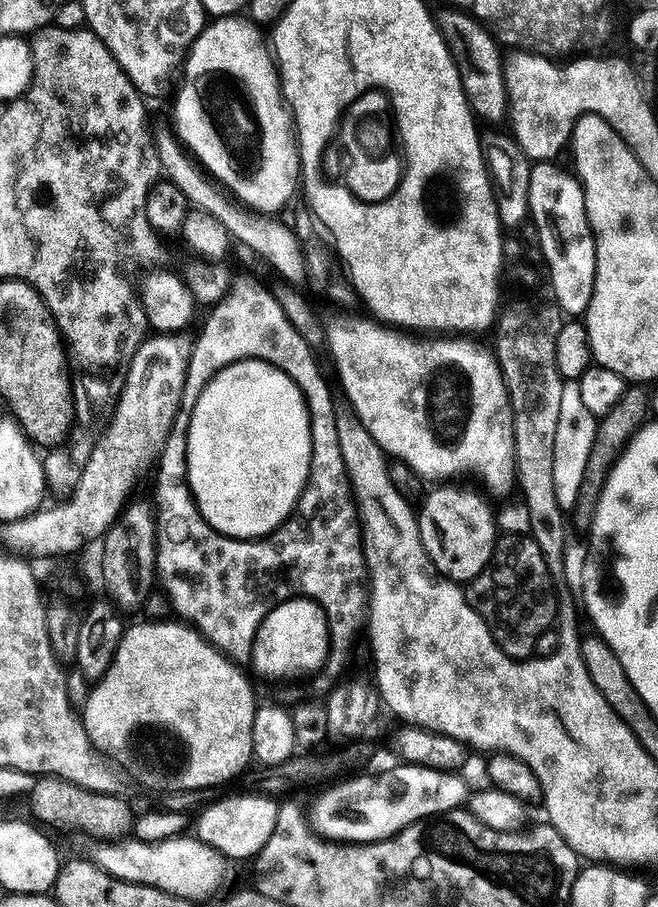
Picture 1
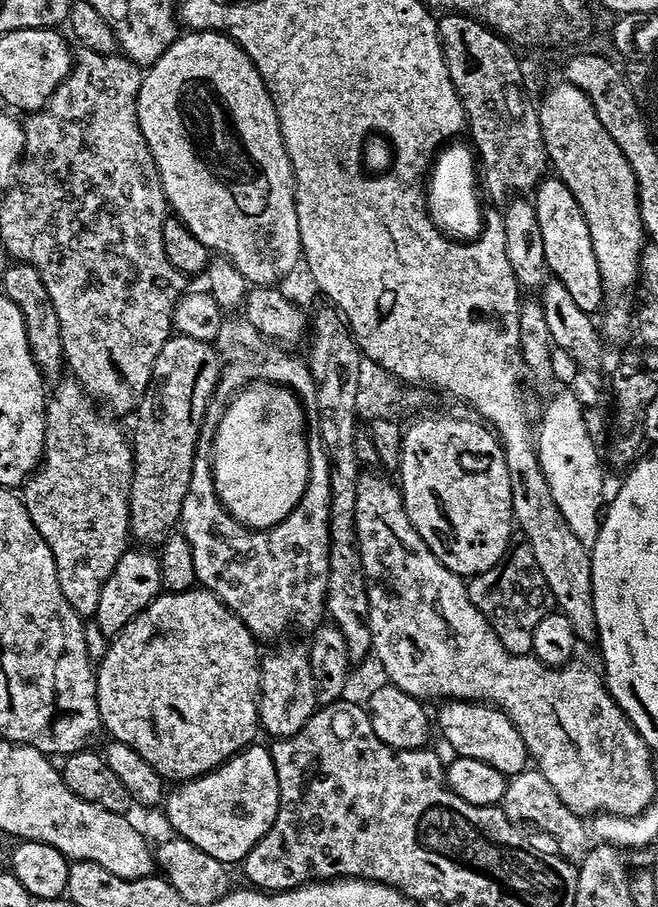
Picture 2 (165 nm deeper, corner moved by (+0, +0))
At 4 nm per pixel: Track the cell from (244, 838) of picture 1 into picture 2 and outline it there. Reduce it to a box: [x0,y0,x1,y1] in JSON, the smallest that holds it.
[162,742,280,866]

